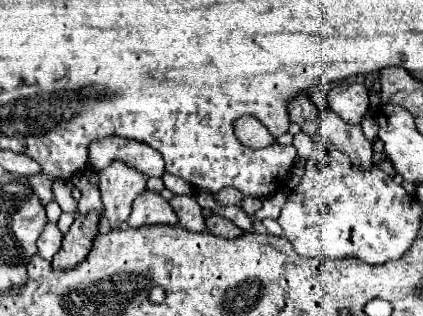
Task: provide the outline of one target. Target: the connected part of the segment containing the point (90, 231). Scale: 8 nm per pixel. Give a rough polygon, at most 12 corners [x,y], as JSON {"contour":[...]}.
{"contour":[[78,214],[62,248],[54,270],[72,270],[92,250],[98,214]]}

